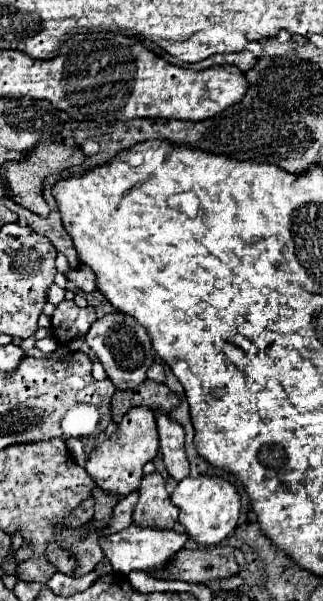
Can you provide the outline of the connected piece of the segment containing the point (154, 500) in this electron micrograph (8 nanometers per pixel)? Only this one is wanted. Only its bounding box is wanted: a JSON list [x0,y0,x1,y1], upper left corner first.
[133,472,179,530]

